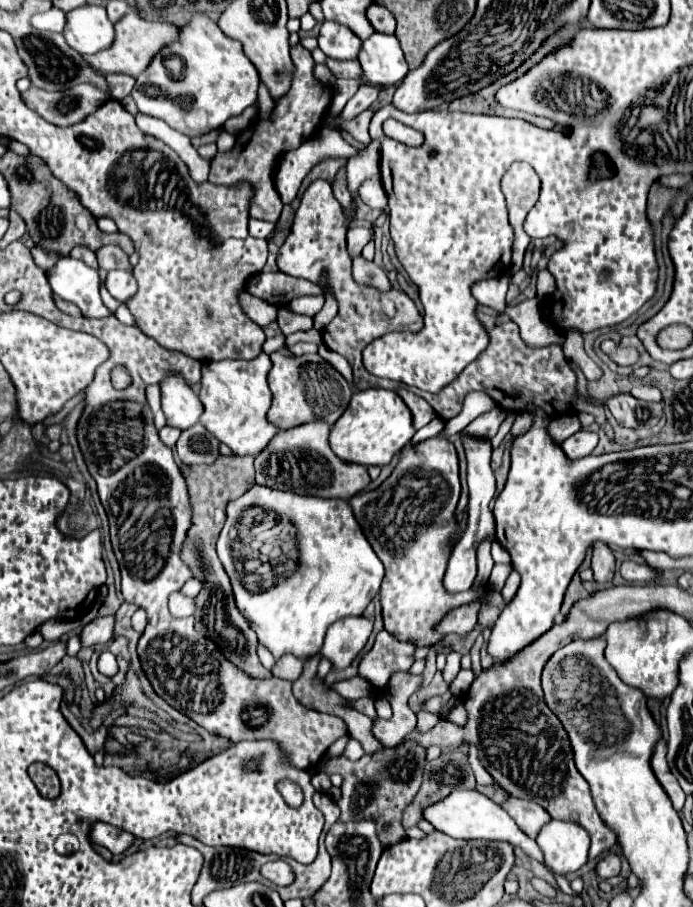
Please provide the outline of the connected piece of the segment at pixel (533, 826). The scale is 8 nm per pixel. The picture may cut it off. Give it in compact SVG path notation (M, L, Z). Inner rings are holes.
M508 796L506 802L502 802L502 808L514 818L514 822L520 826L520 830L524 834L528 834L530 838L536 838L540 826L550 822L550 814L546 810L542 810L542 806L538 806L530 800L524 800L524 798Z

